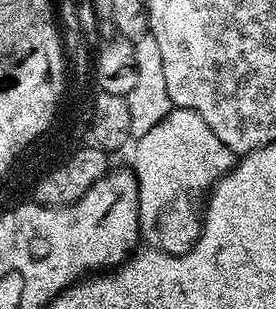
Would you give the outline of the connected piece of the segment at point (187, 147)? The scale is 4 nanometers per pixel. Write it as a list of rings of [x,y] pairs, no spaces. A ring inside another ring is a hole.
[[[180,107],[173,109],[165,117],[165,121],[157,121],[157,125],[153,125],[153,129],[149,129],[149,133],[138,136],[134,140],[135,143],[135,164],[133,170],[135,180],[137,181],[137,193],[139,194],[139,229],[142,238],[146,240],[152,247],[156,247],[159,251],[164,251],[170,255],[184,255],[195,248],[195,242],[199,240],[199,234],[203,231],[203,212],[205,210],[205,200],[212,187],[223,175],[227,175],[231,168],[237,162],[236,155],[231,152],[229,145],[225,145],[221,141],[221,137],[217,137],[217,133],[213,133],[213,129],[209,129],[209,125],[205,125],[205,121],[201,121],[201,117],[197,117],[197,113],[193,113],[189,109]]]

